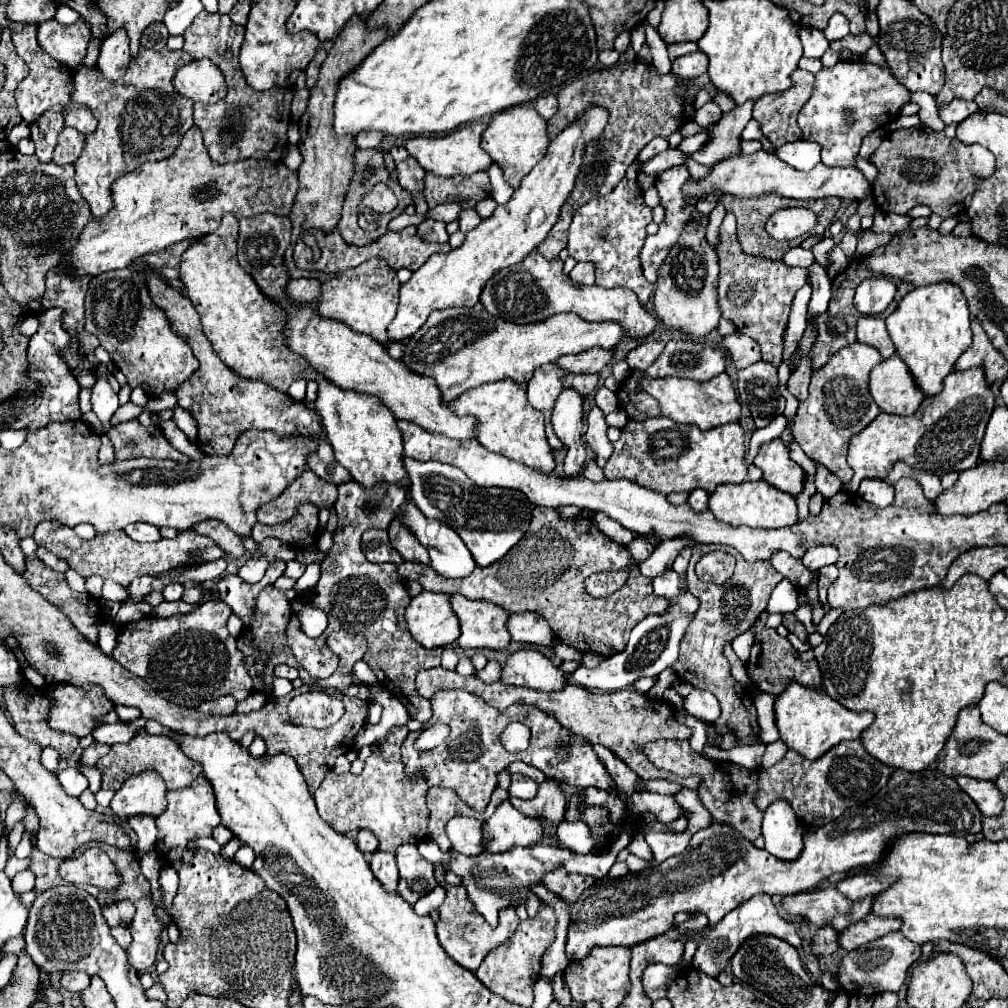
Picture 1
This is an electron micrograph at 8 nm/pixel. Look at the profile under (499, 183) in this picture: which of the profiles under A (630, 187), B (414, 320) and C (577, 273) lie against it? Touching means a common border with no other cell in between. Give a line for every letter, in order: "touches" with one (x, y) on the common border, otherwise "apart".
A: apart
B: touches (509, 199)
C: apart

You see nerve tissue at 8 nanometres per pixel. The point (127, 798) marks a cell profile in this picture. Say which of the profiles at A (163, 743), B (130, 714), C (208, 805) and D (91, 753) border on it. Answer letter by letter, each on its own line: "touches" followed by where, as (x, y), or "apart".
A: touches (142, 772)
B: apart
C: touches (165, 807)
D: apart

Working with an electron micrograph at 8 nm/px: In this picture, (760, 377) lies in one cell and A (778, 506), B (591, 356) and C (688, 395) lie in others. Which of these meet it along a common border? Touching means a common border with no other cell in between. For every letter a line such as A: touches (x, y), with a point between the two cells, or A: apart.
A: apart
B: apart
C: touches (736, 395)

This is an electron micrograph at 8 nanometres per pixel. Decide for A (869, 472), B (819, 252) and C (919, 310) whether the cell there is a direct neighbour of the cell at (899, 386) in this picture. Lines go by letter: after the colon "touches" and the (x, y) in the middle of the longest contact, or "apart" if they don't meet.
A: touches (903, 415)
B: apart
C: touches (910, 373)

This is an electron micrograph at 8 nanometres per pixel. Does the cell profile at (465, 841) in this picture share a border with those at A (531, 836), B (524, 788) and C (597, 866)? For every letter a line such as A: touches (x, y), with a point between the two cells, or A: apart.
A: touches (482, 836)
B: apart
C: touches (466, 855)

